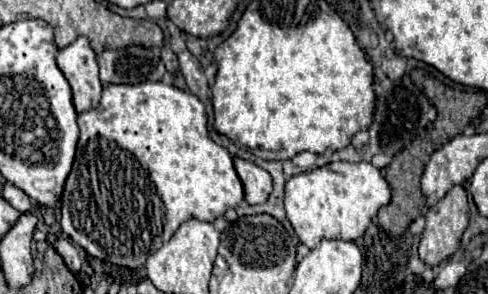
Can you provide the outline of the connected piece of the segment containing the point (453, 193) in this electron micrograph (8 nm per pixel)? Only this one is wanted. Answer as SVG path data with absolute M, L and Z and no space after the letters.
M453 186L445 198L441 198L435 206L431 206L425 212L425 232L421 236L419 242L419 256L425 264L429 266L437 266L439 262L447 260L457 248L459 248L459 240L461 234L465 232L469 224L469 206L467 206L467 192L463 186Z

